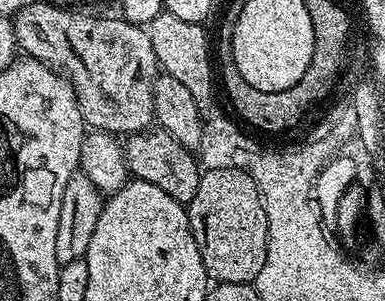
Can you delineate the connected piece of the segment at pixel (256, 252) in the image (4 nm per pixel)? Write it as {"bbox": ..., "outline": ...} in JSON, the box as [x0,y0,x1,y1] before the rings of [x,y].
{"bbox":[186,164,267,283],"outline":[[[216,164],[212,170],[204,169],[199,176],[197,192],[186,207],[191,235],[197,240],[208,279],[216,283],[254,283],[257,272],[265,265],[267,217],[253,176],[222,164]]]}

